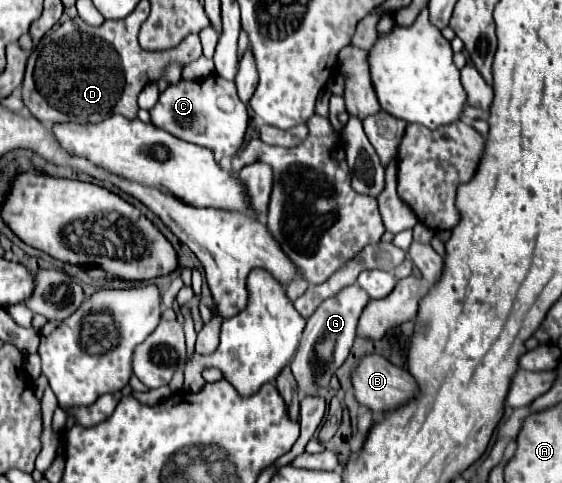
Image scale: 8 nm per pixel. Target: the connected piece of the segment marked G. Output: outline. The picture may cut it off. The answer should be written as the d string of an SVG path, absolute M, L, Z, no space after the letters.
M348 286L340 290L340 294L336 294L334 298L322 302L322 306L318 306L318 310L308 318L300 348L290 364L302 396L324 396L336 368L340 368L350 354L352 342L356 338L358 318L368 300L370 298L366 298L366 292L360 286Z

